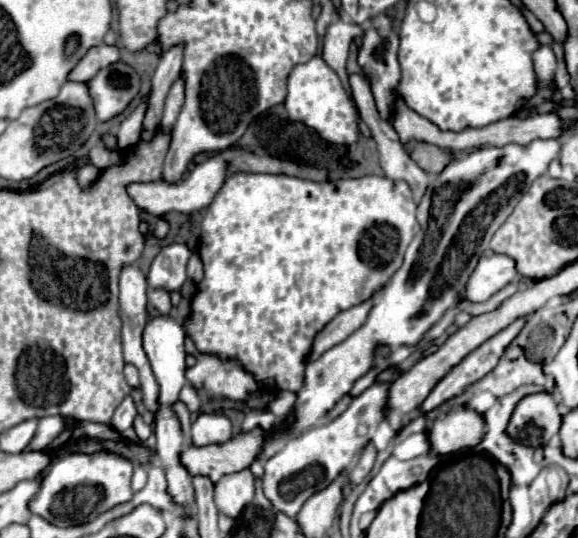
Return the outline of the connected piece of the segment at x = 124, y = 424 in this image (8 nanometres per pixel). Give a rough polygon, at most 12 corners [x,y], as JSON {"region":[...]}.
{"region":[[124,398],[110,424],[118,432],[132,428],[136,414],[132,398]]}

